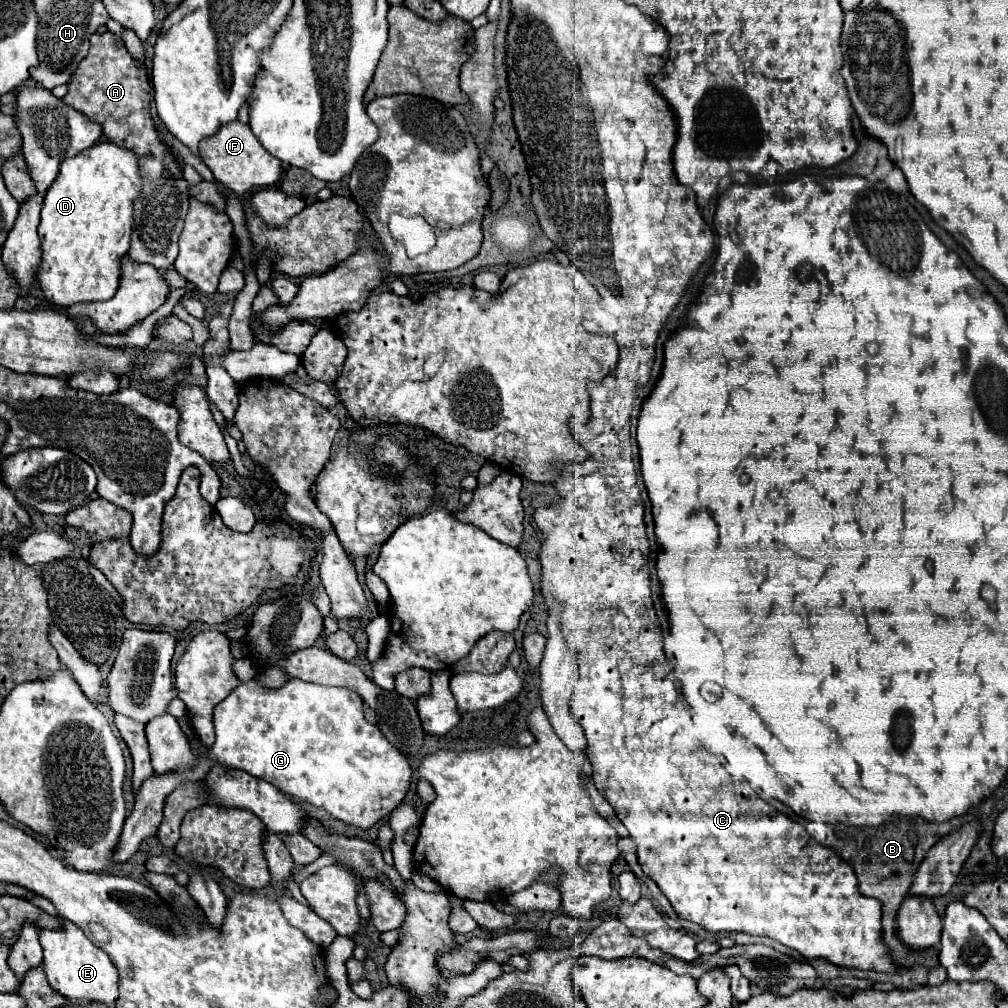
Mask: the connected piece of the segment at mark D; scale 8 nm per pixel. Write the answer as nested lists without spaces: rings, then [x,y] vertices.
[[[96,142],[78,156],[60,162],[60,172],[44,196],[42,222],[38,226],[42,242],[38,282],[48,302],[68,308],[76,302],[102,302],[114,296],[120,278],[120,260],[128,254],[132,244],[134,200],[140,198],[140,192],[142,176],[136,154],[114,142]]]

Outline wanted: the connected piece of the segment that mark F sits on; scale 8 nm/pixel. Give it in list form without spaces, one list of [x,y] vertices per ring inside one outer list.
[[[240,120],[228,122],[228,124],[220,126],[220,130],[214,136],[204,138],[200,142],[200,158],[212,170],[212,174],[218,182],[222,182],[226,188],[234,190],[238,196],[242,196],[244,192],[254,190],[254,188],[272,188],[280,182],[280,176],[282,176],[282,162],[278,158],[270,156],[262,148],[262,144],[256,140],[250,126]]]

